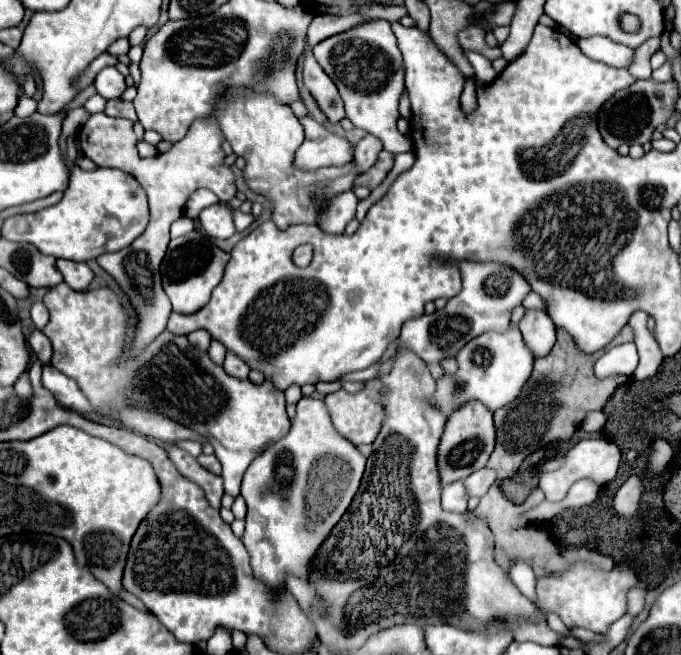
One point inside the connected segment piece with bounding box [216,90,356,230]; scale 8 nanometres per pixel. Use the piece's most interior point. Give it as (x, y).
(269, 132)

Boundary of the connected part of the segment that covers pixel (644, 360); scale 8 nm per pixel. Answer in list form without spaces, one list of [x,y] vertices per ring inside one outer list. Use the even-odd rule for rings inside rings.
[[[636,312],[636,314],[632,314],[632,318],[628,322],[628,326],[634,332],[634,344],[636,344],[639,354],[638,366],[634,370],[634,374],[630,376],[634,382],[642,382],[642,380],[652,378],[658,372],[660,362],[664,358],[658,342],[652,338],[652,334],[646,328],[646,320],[648,320],[648,314]]]

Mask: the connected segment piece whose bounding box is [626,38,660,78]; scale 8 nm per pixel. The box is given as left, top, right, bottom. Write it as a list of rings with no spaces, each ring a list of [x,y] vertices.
[[[650,38],[646,40],[640,48],[634,50],[634,58],[632,62],[626,66],[626,70],[634,76],[634,78],[650,78],[650,56],[660,48],[660,38]]]

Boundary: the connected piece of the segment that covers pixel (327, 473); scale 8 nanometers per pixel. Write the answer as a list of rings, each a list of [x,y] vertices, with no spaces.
[[[302,398],[296,408],[288,436],[266,448],[242,480],[242,496],[248,504],[242,542],[250,554],[252,576],[274,594],[286,588],[286,574],[310,582],[310,564],[348,510],[366,466],[358,448],[334,430],[320,398]]]

